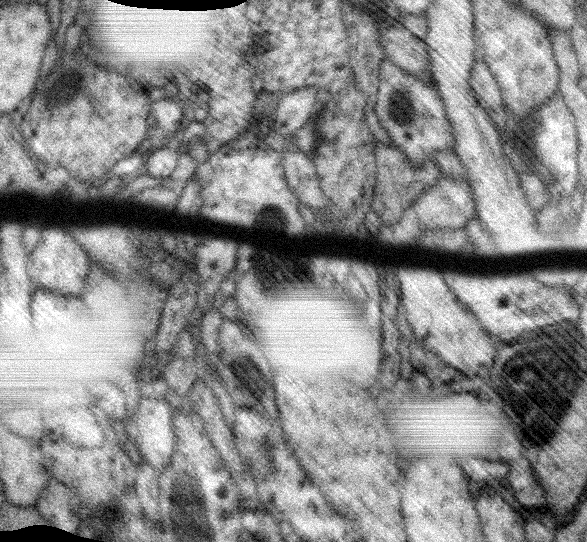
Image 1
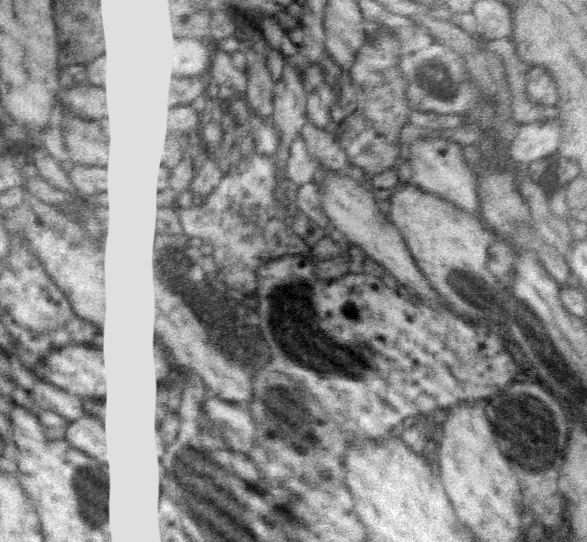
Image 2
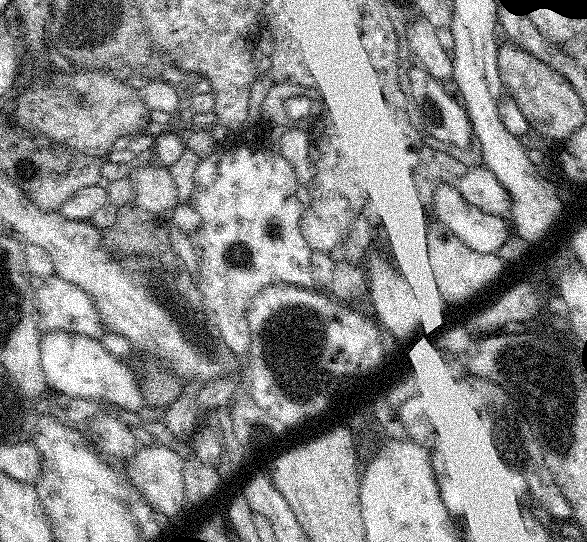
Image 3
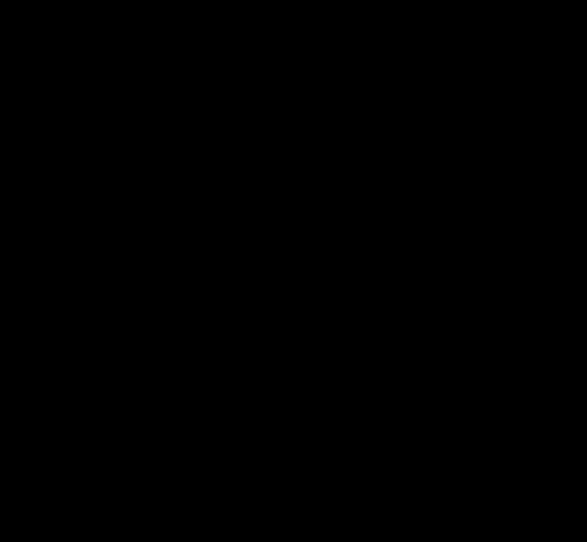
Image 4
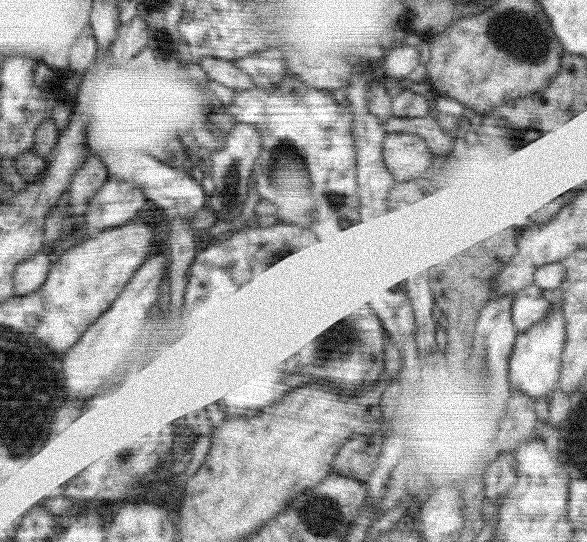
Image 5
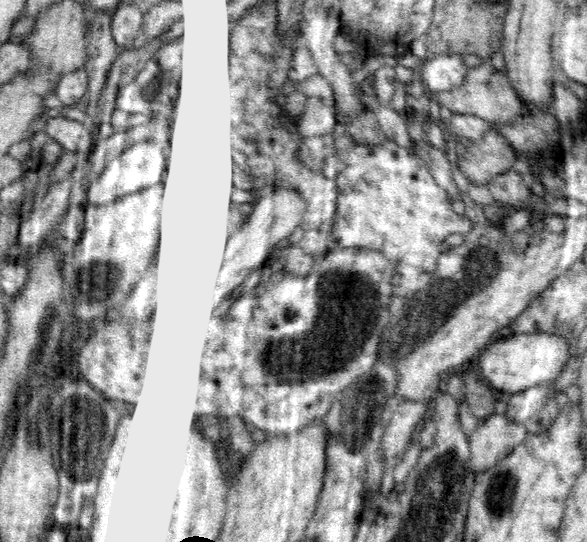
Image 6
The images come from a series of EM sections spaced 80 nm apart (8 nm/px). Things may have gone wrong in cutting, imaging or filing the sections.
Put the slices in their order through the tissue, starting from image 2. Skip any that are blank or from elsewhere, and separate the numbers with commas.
2, 6, 3, 1, 5

